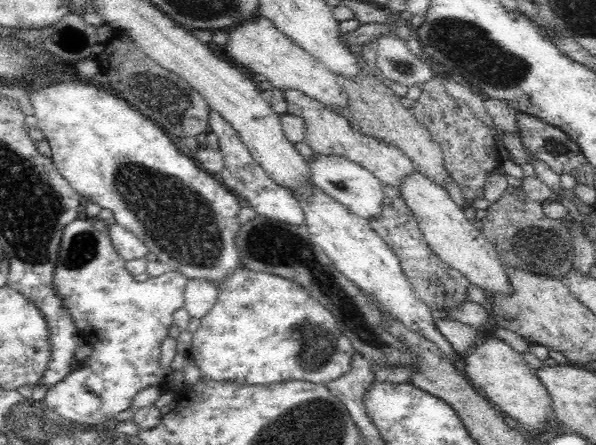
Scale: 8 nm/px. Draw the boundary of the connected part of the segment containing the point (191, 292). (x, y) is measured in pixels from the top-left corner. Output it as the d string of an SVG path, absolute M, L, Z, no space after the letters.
M189 279L184 291L184 308L190 317L202 319L218 301L218 287L206 279Z

